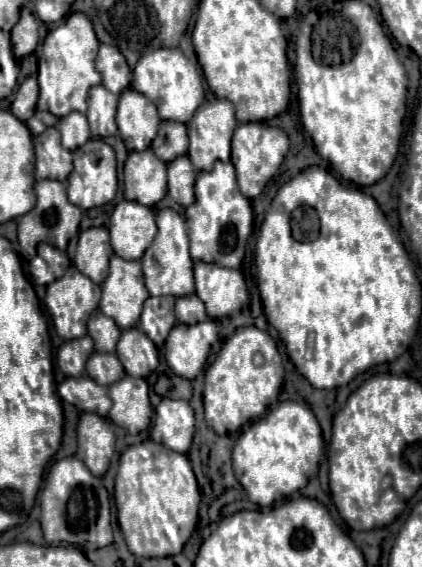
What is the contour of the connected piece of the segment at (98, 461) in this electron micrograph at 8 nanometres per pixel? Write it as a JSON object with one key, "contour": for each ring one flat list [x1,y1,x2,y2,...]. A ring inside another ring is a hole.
{"contour":[[83,413,77,425,77,457,93,471,103,477,109,469,109,461,115,451,115,433,111,423,99,415]]}

